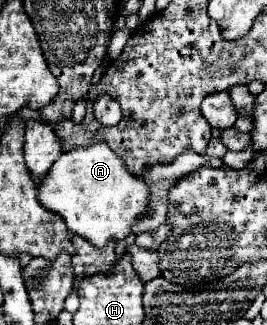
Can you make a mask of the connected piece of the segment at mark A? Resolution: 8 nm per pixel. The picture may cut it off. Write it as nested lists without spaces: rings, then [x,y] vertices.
[[[105,143],[65,151],[43,177],[37,195],[47,211],[63,217],[69,233],[85,237],[95,247],[105,247],[111,239],[125,239],[131,225],[149,209],[149,187],[131,175]]]

